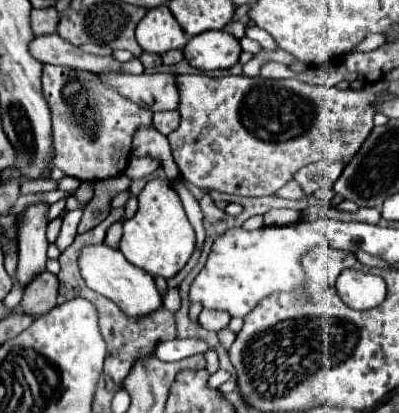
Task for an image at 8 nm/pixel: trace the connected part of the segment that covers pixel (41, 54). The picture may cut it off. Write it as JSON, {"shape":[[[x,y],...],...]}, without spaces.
{"shape":[[[57,33],[49,35],[35,35],[29,43],[29,53],[37,57],[41,63],[51,63],[51,65],[65,65],[71,69],[87,69],[93,73],[103,73],[117,69],[119,63],[111,57],[97,57],[81,51],[75,45],[69,45],[63,41]]]}

